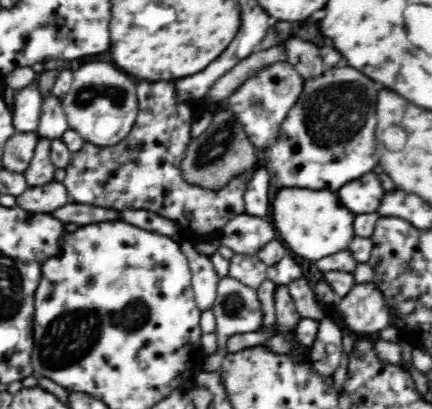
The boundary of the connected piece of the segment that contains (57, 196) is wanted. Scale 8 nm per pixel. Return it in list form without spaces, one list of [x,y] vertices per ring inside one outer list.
[[[53,180],[43,186],[29,186],[23,194],[16,196],[16,204],[32,213],[47,213],[68,203],[68,190],[61,181]]]

